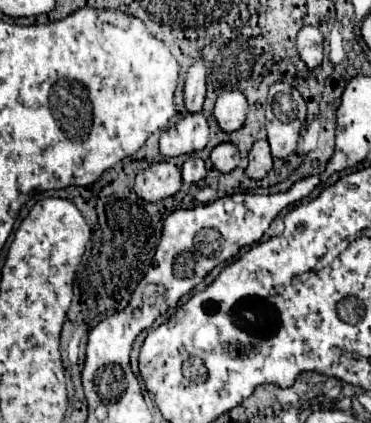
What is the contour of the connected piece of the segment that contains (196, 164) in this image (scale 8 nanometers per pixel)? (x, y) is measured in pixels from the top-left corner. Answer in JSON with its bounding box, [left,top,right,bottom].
[182,157,206,183]

